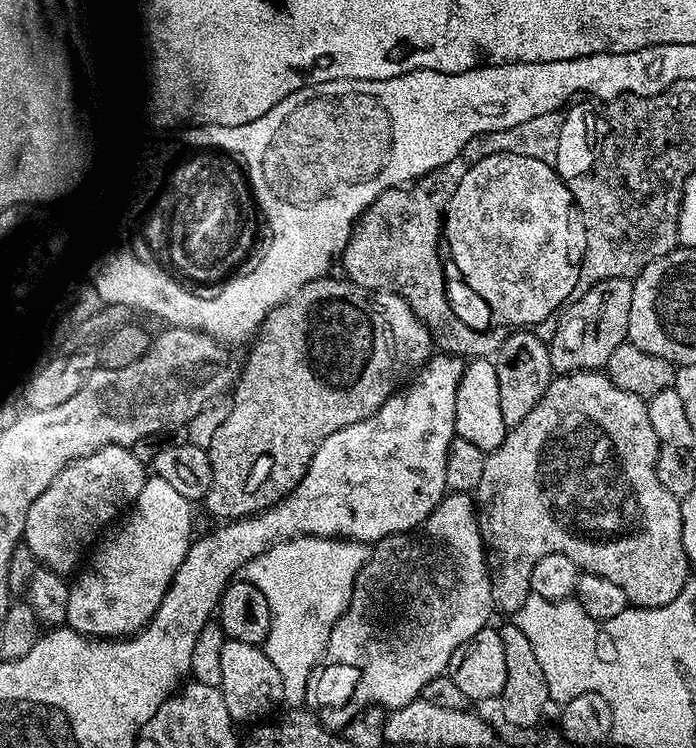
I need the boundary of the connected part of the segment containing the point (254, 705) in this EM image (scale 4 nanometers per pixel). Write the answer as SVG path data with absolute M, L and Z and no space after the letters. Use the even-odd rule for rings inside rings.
M227 639L222 650L222 682L220 689L226 708L235 725L254 724L265 719L284 698L282 676L278 664L259 645Z

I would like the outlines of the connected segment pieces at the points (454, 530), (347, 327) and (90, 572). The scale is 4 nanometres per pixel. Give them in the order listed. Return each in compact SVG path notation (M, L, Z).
M448 492L438 507L428 515L422 528L423 531L428 531L428 544L412 545L413 537L401 534L388 536L375 545L374 551L369 555L364 568L358 574L356 588L352 592L352 601L348 604L347 610L338 618L334 630L330 630L328 645L324 647L322 667L309 680L306 697L307 703L309 705L312 703L311 707L318 713L320 723L329 730L343 730L365 708L379 706L385 710L391 710L421 699L426 682L447 673L450 654L454 654L454 650L458 650L458 646L462 646L466 638L471 638L473 634L478 634L478 630L489 627L491 620L488 619L491 618L492 612L494 613L492 583L488 577L488 557L484 554L484 543L480 537L480 523L476 520L475 499L466 492Z
M321 278L304 286L298 294L294 294L286 302L282 302L274 310L270 310L268 317L264 319L258 329L258 335L254 340L256 346L248 358L248 369L245 372L243 369L239 373L226 422L218 428L218 434L214 436L207 448L208 457L212 462L213 484L207 494L206 505L208 504L209 510L214 515L224 516L220 518L255 516L256 513L264 512L267 508L272 508L281 500L285 500L300 485L316 451L322 446L322 442L326 442L326 438L330 438L330 434L335 434L338 430L346 430L346 426L354 426L354 422L362 422L373 416L395 392L404 387L409 377L419 372L430 359L434 341L431 332L428 331L428 325L398 293L371 292L369 288L358 286L347 278L332 279Z
M155 474L149 475L144 481L142 494L137 498L127 517L128 524L121 523L119 525L121 528L108 541L105 539L95 549L97 552L96 557L94 557L95 552L91 557L92 565L90 560L87 567L75 577L76 584L74 580L70 587L67 627L89 638L127 638L147 628L165 596L168 595L168 589L172 586L176 571L182 566L192 546L194 539L192 508L194 508L193 501L178 494L178 490L174 490L174 486L166 482L166 478Z

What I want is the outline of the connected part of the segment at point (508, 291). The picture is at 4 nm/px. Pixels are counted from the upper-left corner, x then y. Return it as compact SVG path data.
M490 154L482 158L477 164L472 164L470 170L458 182L458 190L448 203L448 211L444 213L444 226L442 229L443 239L446 241L446 252L452 255L452 264L460 271L462 279L468 283L468 288L493 312L496 316L501 316L508 324L512 326L536 326L543 320L548 320L552 315L559 313L573 299L574 293L581 287L580 283L580 263L584 260L584 251L586 250L586 238L588 237L588 228L584 225L584 216L580 208L576 205L576 200L572 196L570 185L560 177L554 169L546 166L538 158L530 158L522 154Z

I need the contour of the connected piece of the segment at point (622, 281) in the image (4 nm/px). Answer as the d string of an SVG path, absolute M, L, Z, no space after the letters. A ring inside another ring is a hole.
M606 278L602 282L591 285L585 292L588 292L585 296L577 295L563 309L562 316L565 316L565 320L561 322L560 329L553 334L552 340L550 336L548 349L550 350L553 373L567 374L603 369L608 363L610 354L614 354L614 350L618 350L618 346L622 346L627 341L632 280L629 278Z

